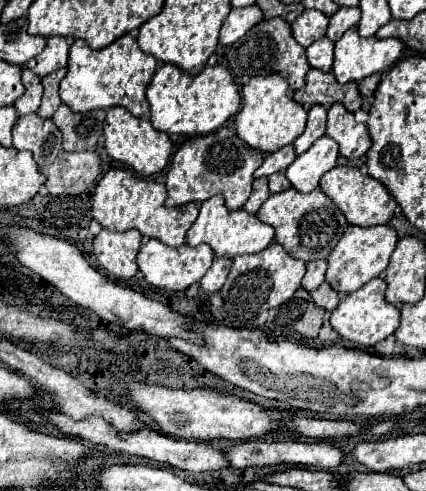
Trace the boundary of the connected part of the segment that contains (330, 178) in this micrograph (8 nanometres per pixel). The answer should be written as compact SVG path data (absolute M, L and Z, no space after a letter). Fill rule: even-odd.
M343 165L333 167L331 171L327 171L321 177L321 185L319 187L335 201L335 205L343 211L343 215L347 217L347 221L351 225L359 225L359 227L385 225L385 223L389 223L389 219L393 217L393 211L397 207L397 201L383 187L383 183L375 181L371 175L363 173L357 167L343 167Z

